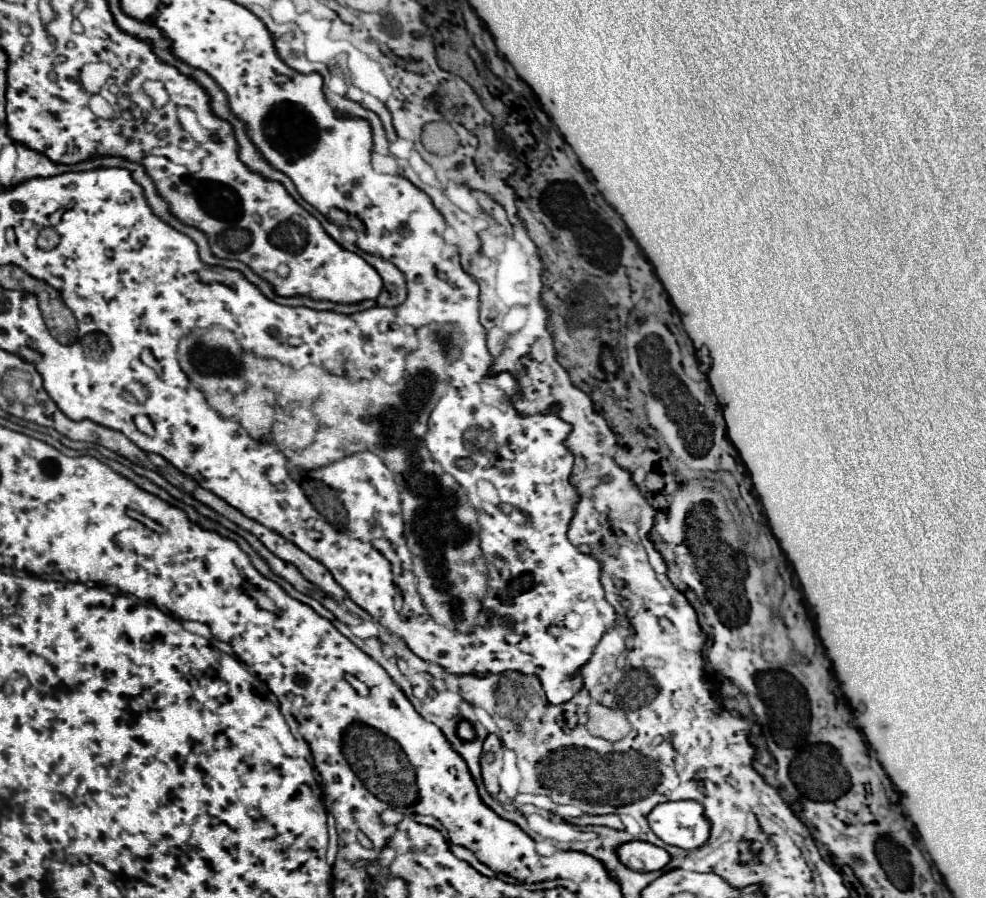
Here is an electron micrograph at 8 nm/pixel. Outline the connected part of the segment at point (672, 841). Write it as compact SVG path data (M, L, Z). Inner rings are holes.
M697 801L659 803L647 815L647 823L661 841L681 849L701 847L711 827Z

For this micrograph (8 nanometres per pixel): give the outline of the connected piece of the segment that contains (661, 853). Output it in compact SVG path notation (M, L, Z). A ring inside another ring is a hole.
M627 841L617 847L619 861L633 871L659 871L669 863L669 853L647 841Z

